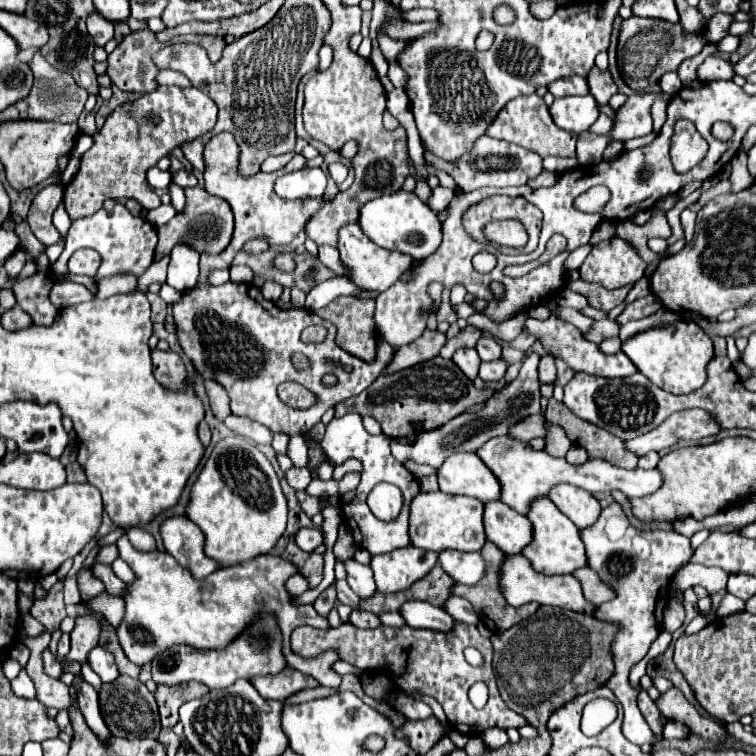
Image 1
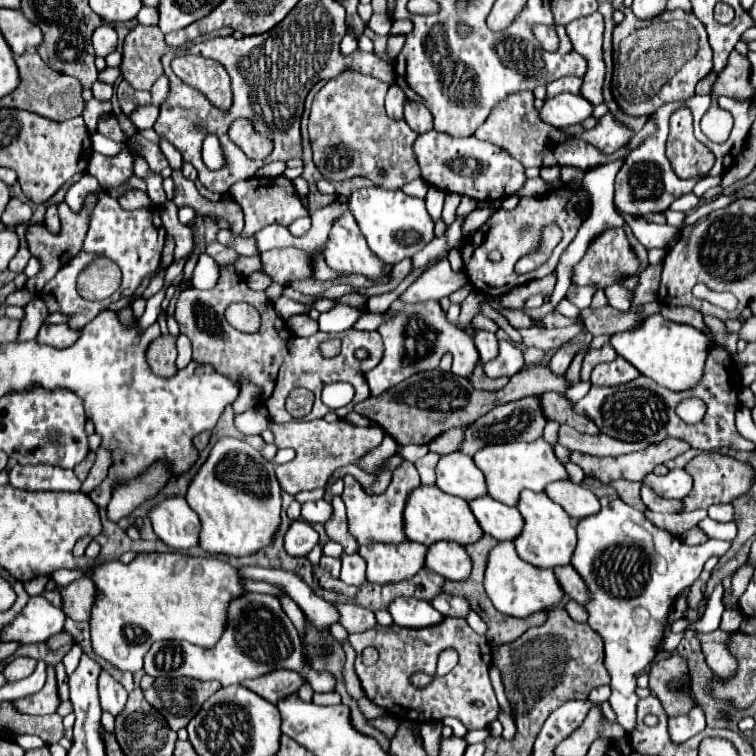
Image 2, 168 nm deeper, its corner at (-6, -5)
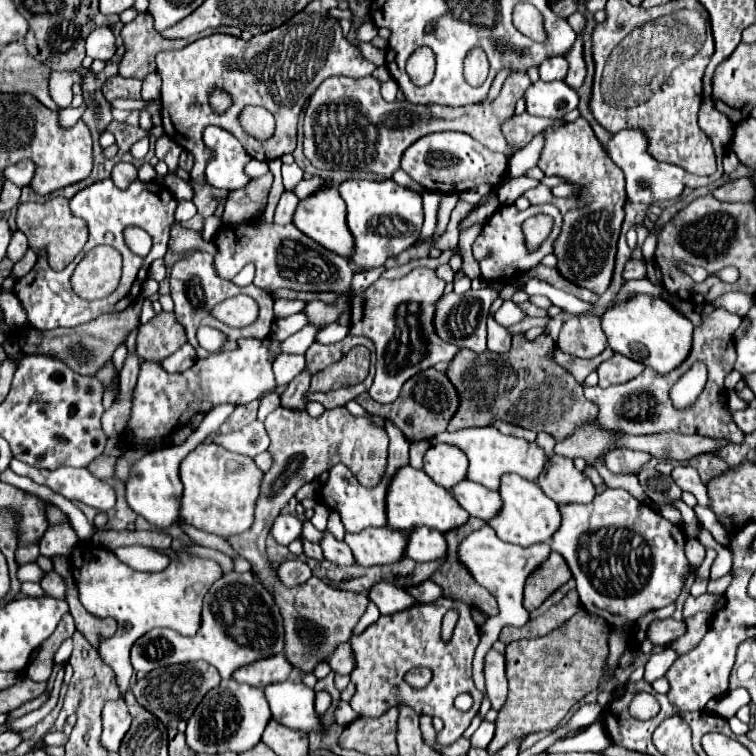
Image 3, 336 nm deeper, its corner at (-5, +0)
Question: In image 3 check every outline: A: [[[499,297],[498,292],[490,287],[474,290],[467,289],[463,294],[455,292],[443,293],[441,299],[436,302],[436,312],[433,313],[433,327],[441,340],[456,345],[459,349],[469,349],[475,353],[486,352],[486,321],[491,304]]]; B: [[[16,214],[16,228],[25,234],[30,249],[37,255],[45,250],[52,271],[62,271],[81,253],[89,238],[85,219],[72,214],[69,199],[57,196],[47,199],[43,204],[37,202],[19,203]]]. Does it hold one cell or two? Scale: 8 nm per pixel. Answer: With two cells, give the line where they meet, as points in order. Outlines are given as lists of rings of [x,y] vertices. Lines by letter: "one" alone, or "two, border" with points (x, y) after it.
A: one
B: one

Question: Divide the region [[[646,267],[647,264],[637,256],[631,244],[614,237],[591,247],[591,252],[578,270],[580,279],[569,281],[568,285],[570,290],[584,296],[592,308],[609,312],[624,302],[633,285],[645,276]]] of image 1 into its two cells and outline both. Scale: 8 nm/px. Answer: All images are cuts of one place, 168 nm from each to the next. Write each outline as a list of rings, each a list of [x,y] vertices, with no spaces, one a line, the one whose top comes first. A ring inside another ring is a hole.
[[[614,237],[591,247],[578,271],[580,279],[610,291],[635,285],[645,276],[646,267],[631,244]]]
[[[582,279],[569,281],[568,285],[570,290],[584,296],[592,308],[602,309],[604,312],[609,312],[612,308],[622,304],[629,294],[628,292],[633,288],[633,285],[627,285],[627,287],[608,291],[599,284]]]

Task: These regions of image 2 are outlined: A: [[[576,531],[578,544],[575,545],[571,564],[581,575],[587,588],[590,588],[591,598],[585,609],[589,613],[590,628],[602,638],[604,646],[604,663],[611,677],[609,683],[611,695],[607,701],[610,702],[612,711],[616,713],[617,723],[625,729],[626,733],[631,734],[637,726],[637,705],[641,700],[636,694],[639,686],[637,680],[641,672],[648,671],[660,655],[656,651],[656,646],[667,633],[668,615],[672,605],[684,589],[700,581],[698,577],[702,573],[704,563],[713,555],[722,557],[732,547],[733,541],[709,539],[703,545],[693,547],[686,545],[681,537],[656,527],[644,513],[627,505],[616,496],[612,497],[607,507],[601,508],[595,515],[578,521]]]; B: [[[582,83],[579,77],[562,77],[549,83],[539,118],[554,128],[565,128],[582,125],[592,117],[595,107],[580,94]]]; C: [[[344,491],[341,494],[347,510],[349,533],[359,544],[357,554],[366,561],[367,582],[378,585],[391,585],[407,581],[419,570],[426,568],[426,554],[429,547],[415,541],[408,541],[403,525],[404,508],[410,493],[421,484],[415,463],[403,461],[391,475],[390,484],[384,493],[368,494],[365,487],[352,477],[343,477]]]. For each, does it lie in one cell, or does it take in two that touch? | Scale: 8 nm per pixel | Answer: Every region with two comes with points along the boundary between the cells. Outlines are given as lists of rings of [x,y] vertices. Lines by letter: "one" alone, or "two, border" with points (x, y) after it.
A: one
B: two, border (579, 94), (560, 92), (556, 96), (547, 96)
C: two, border (406, 540), (397, 544), (380, 542), (359, 546)

